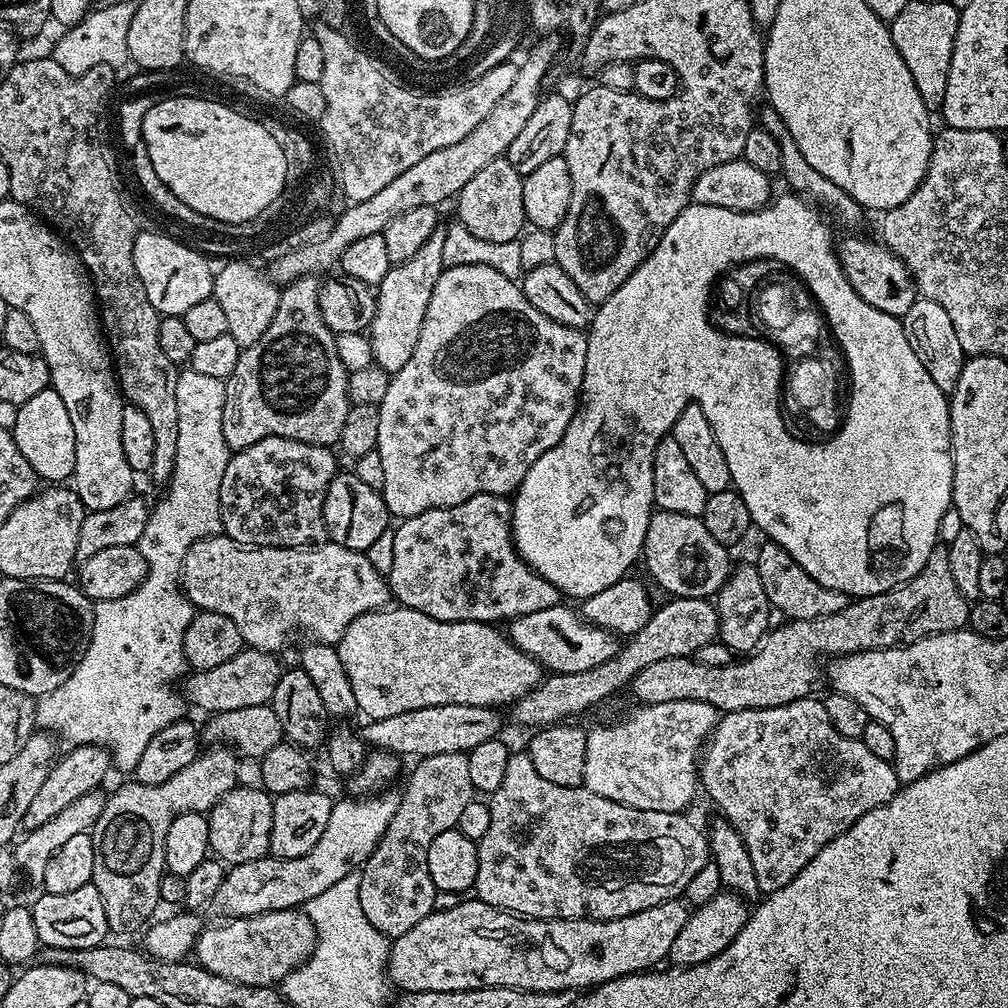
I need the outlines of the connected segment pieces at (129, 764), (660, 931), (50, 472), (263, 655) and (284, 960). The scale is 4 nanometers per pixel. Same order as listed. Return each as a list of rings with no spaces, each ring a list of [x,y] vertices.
[[[191,370],[181,371],[176,381],[178,458],[174,462],[174,474],[163,489],[164,497],[149,511],[146,530],[142,530],[138,547],[142,558],[146,558],[146,578],[135,590],[122,598],[95,601],[92,609],[94,622],[90,646],[86,646],[70,678],[66,678],[66,682],[62,682],[58,690],[50,690],[36,700],[37,729],[51,734],[57,741],[65,740],[68,746],[93,744],[94,747],[105,748],[111,756],[111,763],[117,769],[120,767],[128,773],[138,766],[138,758],[142,758],[150,738],[154,738],[158,730],[166,730],[166,726],[170,726],[175,720],[185,719],[185,697],[181,689],[177,685],[175,688],[172,683],[176,679],[179,681],[186,672],[184,639],[186,626],[190,626],[194,615],[194,605],[184,595],[180,571],[186,558],[186,550],[190,550],[194,542],[207,536],[219,536],[222,532],[220,491],[222,474],[226,474],[230,455],[226,438],[222,438],[222,406],[226,402],[225,381]]]
[[[464,898],[461,904],[452,904],[449,908],[441,907],[422,918],[406,934],[395,937],[388,949],[388,978],[393,985],[400,987],[401,993],[406,992],[453,992],[454,990],[474,990],[475,988],[517,988],[523,992],[572,992],[591,990],[598,984],[605,984],[614,978],[629,976],[635,972],[646,972],[663,965],[668,960],[670,946],[674,943],[682,926],[686,926],[686,918],[690,911],[689,905],[683,899],[658,902],[658,906],[646,906],[646,910],[638,910],[634,914],[626,914],[626,918],[613,920],[530,920],[522,916],[513,916],[511,912],[503,912],[500,908],[486,906],[486,902],[475,898]]]
[[[49,386],[34,394],[30,402],[19,405],[15,412],[16,421],[10,424],[10,431],[18,450],[22,450],[22,458],[30,462],[41,481],[67,481],[74,470],[74,425],[62,398]]]
[[[245,647],[244,651],[234,654],[230,662],[222,662],[222,666],[213,666],[211,670],[201,672],[193,671],[192,677],[189,675],[183,681],[183,695],[189,705],[197,704],[204,714],[215,714],[226,710],[246,710],[246,706],[265,706],[271,701],[280,681],[282,671],[280,658],[274,652]]]
[[[278,910],[257,916],[233,916],[205,927],[196,939],[195,963],[230,982],[248,987],[279,985],[312,955],[316,931],[303,910]]]

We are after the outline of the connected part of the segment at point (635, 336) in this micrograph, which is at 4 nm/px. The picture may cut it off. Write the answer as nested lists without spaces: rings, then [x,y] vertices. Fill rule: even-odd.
[[[787,194],[787,195],[788,195],[788,196],[780,196],[780,195],[777,195],[777,196],[776,196],[776,197],[775,197],[775,199],[773,199],[773,200],[772,200],[772,201],[771,201],[771,202],[769,202],[769,203],[767,203],[767,204],[765,204],[765,205],[764,205],[764,207],[762,207],[762,208],[759,208],[759,209],[758,209],[758,210],[754,210],[754,211],[753,211],[753,212],[735,212],[735,211],[734,211],[734,210],[726,210],[726,209],[725,209],[725,208],[723,208],[723,207],[722,207],[722,206],[706,206],[706,205],[705,205],[705,204],[693,204],[693,203],[689,203],[689,205],[688,205],[688,207],[686,207],[686,208],[684,208],[684,209],[683,209],[683,210],[682,210],[682,214],[678,214],[678,218],[674,218],[674,222],[670,222],[670,226],[669,226],[669,227],[668,227],[668,229],[666,229],[666,231],[665,231],[665,232],[664,232],[664,233],[663,233],[663,234],[662,234],[662,238],[661,238],[661,239],[660,239],[660,241],[658,241],[658,242],[657,242],[657,244],[654,244],[654,245],[652,245],[652,247],[651,247],[651,249],[650,249],[650,251],[649,251],[649,254],[648,254],[648,257],[646,257],[646,258],[645,258],[645,259],[644,259],[644,260],[643,260],[643,262],[642,262],[642,263],[640,263],[640,265],[639,265],[639,266],[638,266],[638,270],[634,270],[634,274],[630,274],[630,278],[626,278],[626,282],[622,282],[622,286],[618,286],[618,290],[614,290],[614,294],[610,294],[610,298],[606,298],[606,299],[605,299],[605,300],[602,300],[602,301],[599,301],[599,304],[598,304],[598,307],[597,307],[597,308],[596,308],[596,309],[595,309],[595,312],[594,312],[594,315],[593,315],[593,318],[592,318],[592,323],[591,323],[591,325],[590,325],[590,327],[589,327],[589,328],[588,328],[588,329],[587,329],[587,332],[586,332],[586,335],[587,335],[587,337],[588,337],[588,349],[587,349],[587,350],[586,350],[586,370],[585,370],[585,371],[584,371],[584,381],[583,381],[583,382],[582,382],[582,386],[581,386],[581,387],[580,387],[580,403],[579,403],[579,404],[577,404],[577,406],[576,406],[576,413],[575,413],[575,414],[574,414],[574,418],[573,418],[573,419],[572,419],[572,421],[571,421],[571,422],[570,422],[570,426],[566,426],[566,434],[565,434],[565,435],[564,435],[564,436],[563,436],[563,438],[561,438],[561,440],[560,440],[560,441],[558,441],[558,443],[556,443],[556,444],[555,444],[555,445],[554,445],[554,447],[552,447],[552,448],[551,448],[551,449],[550,449],[550,450],[546,450],[546,454],[542,454],[542,458],[538,458],[538,462],[534,462],[534,466],[530,466],[530,470],[526,470],[526,478],[522,478],[522,482],[521,482],[521,483],[520,483],[520,484],[519,484],[519,485],[518,485],[518,487],[516,487],[516,491],[515,491],[515,493],[514,493],[514,495],[513,495],[513,496],[512,496],[512,497],[511,497],[511,500],[510,500],[510,503],[511,503],[511,506],[512,506],[512,543],[513,543],[513,544],[515,544],[515,546],[516,546],[516,553],[518,553],[518,554],[519,554],[519,555],[520,555],[520,557],[521,557],[521,558],[523,558],[523,560],[524,560],[524,561],[525,561],[525,562],[527,562],[527,564],[528,564],[528,565],[529,565],[529,566],[531,566],[531,568],[533,568],[533,569],[534,569],[534,571],[535,571],[535,572],[536,572],[536,573],[538,573],[538,574],[539,574],[539,576],[541,576],[541,577],[542,577],[542,578],[546,578],[546,582],[550,582],[550,583],[551,583],[551,584],[553,584],[553,586],[555,586],[555,588],[557,588],[557,589],[558,589],[558,590],[559,590],[559,591],[560,591],[560,593],[561,593],[561,594],[563,594],[563,595],[564,595],[564,596],[565,596],[565,597],[568,597],[568,596],[577,596],[577,601],[580,601],[580,602],[583,602],[583,601],[584,601],[584,600],[586,600],[586,599],[588,599],[588,598],[590,598],[590,597],[591,597],[591,596],[592,596],[592,595],[594,595],[594,594],[597,594],[597,593],[601,593],[601,591],[602,591],[602,590],[605,590],[605,589],[606,589],[606,588],[607,588],[607,587],[608,587],[608,586],[611,586],[611,585],[613,585],[613,584],[615,584],[615,583],[616,583],[616,582],[618,582],[618,581],[619,581],[619,580],[620,580],[620,579],[622,579],[622,578],[624,578],[624,577],[627,577],[627,576],[628,576],[628,575],[629,575],[629,573],[631,573],[631,572],[632,572],[632,571],[633,571],[633,570],[631,570],[631,568],[632,568],[632,563],[634,563],[634,562],[635,562],[635,560],[636,560],[636,563],[637,563],[637,561],[639,561],[639,560],[640,560],[640,559],[641,559],[641,556],[642,556],[642,553],[643,553],[643,550],[644,550],[644,539],[645,539],[645,538],[646,538],[646,526],[650,526],[650,518],[651,518],[651,517],[652,517],[652,514],[653,514],[653,511],[654,511],[654,505],[653,505],[653,502],[652,502],[652,463],[653,463],[653,462],[654,462],[654,450],[655,450],[655,449],[656,449],[656,447],[657,447],[657,446],[658,446],[658,442],[659,442],[659,441],[660,441],[660,439],[662,439],[662,438],[663,438],[663,436],[667,436],[667,435],[669,435],[669,433],[671,433],[671,431],[672,431],[672,427],[673,427],[673,426],[674,426],[674,422],[675,422],[675,421],[676,421],[676,419],[677,419],[677,418],[678,418],[678,414],[682,414],[682,410],[683,410],[683,409],[684,409],[684,408],[685,408],[685,407],[686,407],[686,406],[687,406],[687,405],[688,405],[688,404],[697,404],[697,405],[698,405],[698,406],[702,406],[702,414],[706,414],[706,418],[707,418],[707,419],[708,419],[708,421],[710,421],[710,430],[714,430],[714,438],[718,438],[718,446],[722,446],[722,454],[726,454],[726,466],[730,466],[730,478],[731,478],[731,479],[732,479],[732,488],[733,488],[733,489],[735,489],[735,491],[737,491],[737,492],[739,492],[739,493],[740,493],[740,497],[741,497],[741,498],[742,498],[742,502],[746,502],[746,510],[750,510],[750,518],[751,518],[751,519],[752,519],[752,522],[753,522],[753,525],[755,525],[755,527],[756,527],[756,528],[757,528],[757,529],[758,529],[758,528],[759,528],[759,527],[760,527],[760,528],[761,528],[761,530],[762,530],[762,531],[764,531],[764,532],[765,532],[765,534],[766,534],[766,535],[768,535],[768,536],[765,536],[765,537],[767,537],[767,539],[768,539],[768,540],[769,540],[769,541],[771,541],[771,543],[774,543],[774,544],[777,544],[777,545],[778,545],[778,546],[782,546],[782,550],[786,550],[786,554],[790,554],[790,558],[794,558],[794,562],[798,562],[798,566],[802,566],[802,570],[806,570],[806,574],[810,574],[810,578],[814,578],[814,582],[822,582],[822,586],[826,586],[826,587],[827,587],[827,588],[829,588],[829,589],[830,589],[830,590],[838,590],[838,591],[839,591],[839,592],[841,592],[841,593],[842,593],[842,594],[846,594],[846,595],[847,595],[847,596],[848,596],[848,597],[850,597],[850,598],[859,598],[859,597],[862,597],[862,596],[877,596],[877,595],[878,595],[878,594],[882,594],[882,593],[883,593],[883,592],[889,592],[889,591],[890,591],[890,590],[894,590],[894,589],[895,589],[895,588],[896,588],[896,587],[897,587],[897,586],[898,586],[898,585],[899,585],[899,584],[904,584],[904,583],[905,583],[905,582],[907,582],[907,580],[909,580],[909,579],[910,579],[910,578],[914,578],[914,574],[918,574],[918,573],[919,573],[919,572],[920,572],[920,571],[921,571],[921,570],[922,570],[922,566],[926,566],[926,558],[930,558],[930,554],[931,554],[931,553],[932,553],[932,551],[934,551],[934,550],[935,550],[935,549],[936,549],[936,548],[937,548],[937,546],[938,546],[938,541],[939,541],[939,540],[936,540],[936,539],[938,539],[938,538],[939,538],[939,536],[940,536],[940,523],[942,523],[942,522],[943,522],[943,520],[944,520],[944,515],[946,515],[946,514],[947,514],[947,512],[950,512],[950,509],[951,509],[951,508],[952,508],[952,479],[953,479],[953,478],[954,478],[954,470],[953,470],[953,469],[952,469],[952,443],[951,443],[951,442],[950,442],[950,414],[949,414],[949,413],[948,413],[948,402],[949,402],[949,397],[948,397],[948,396],[947,396],[947,395],[946,395],[946,393],[945,393],[945,392],[943,392],[943,391],[942,391],[942,390],[940,390],[940,389],[939,389],[939,388],[938,388],[938,385],[937,385],[937,383],[935,383],[935,382],[934,382],[934,381],[933,381],[933,379],[932,379],[932,378],[930,378],[930,376],[929,376],[929,374],[928,374],[928,373],[927,373],[927,372],[926,372],[926,369],[925,369],[925,367],[924,367],[924,366],[922,366],[922,363],[921,363],[921,362],[919,362],[919,360],[918,360],[918,355],[917,355],[917,354],[914,354],[914,349],[913,349],[913,347],[911,347],[911,346],[910,346],[910,342],[908,342],[908,341],[907,341],[907,336],[906,336],[906,334],[905,334],[905,333],[904,333],[904,326],[903,326],[903,323],[901,323],[901,321],[900,321],[900,320],[899,320],[899,319],[897,319],[897,317],[894,317],[894,316],[891,316],[891,315],[890,315],[890,314],[882,314],[882,310],[874,310],[874,306],[870,306],[870,302],[862,302],[862,298],[858,298],[858,294],[854,294],[854,288],[853,288],[853,287],[852,287],[852,286],[850,286],[850,282],[846,282],[846,274],[845,274],[845,273],[844,273],[844,271],[843,271],[843,270],[842,270],[842,266],[841,266],[841,265],[840,265],[840,263],[839,263],[839,262],[838,262],[838,258],[837,258],[837,257],[836,257],[836,244],[835,244],[835,243],[834,243],[834,239],[833,239],[833,240],[832,240],[832,232],[831,232],[831,230],[830,230],[830,229],[828,229],[828,224],[829,224],[829,221],[828,221],[828,220],[827,220],[827,219],[825,219],[825,217],[824,217],[824,216],[823,216],[823,215],[822,215],[822,213],[821,213],[821,211],[820,211],[820,209],[819,209],[819,208],[817,208],[817,207],[816,207],[816,205],[815,205],[815,204],[813,204],[813,203],[811,203],[811,202],[809,202],[809,201],[807,201],[807,200],[805,200],[805,199],[804,199],[804,197],[803,197],[803,196],[801,196],[801,195],[799,195],[799,194]],[[776,282],[792,282],[792,284],[796,284],[796,286],[798,286],[798,288],[800,288],[800,290],[802,290],[802,292],[804,292],[804,294],[806,294],[806,298],[808,298],[808,302],[810,302],[810,306],[812,306],[812,310],[816,310],[816,312],[820,312],[820,342],[822,342],[822,344],[825,344],[825,346],[830,346],[830,350],[834,350],[834,347],[835,347],[835,348],[836,348],[836,358],[842,358],[842,361],[843,361],[843,360],[844,360],[844,365],[842,365],[842,368],[843,368],[843,371],[845,371],[845,372],[846,372],[846,391],[848,391],[848,409],[846,409],[846,410],[845,410],[845,412],[844,412],[844,425],[842,425],[842,426],[841,426],[841,428],[840,428],[840,433],[838,433],[838,434],[837,434],[837,436],[836,436],[836,437],[834,437],[834,438],[833,438],[833,440],[828,440],[828,439],[825,439],[825,440],[824,440],[824,441],[823,441],[823,442],[818,442],[818,440],[817,440],[817,437],[815,437],[815,436],[814,436],[814,430],[812,430],[812,428],[808,428],[808,426],[804,426],[804,422],[806,422],[806,420],[802,420],[802,418],[804,418],[804,416],[800,416],[800,414],[794,414],[794,412],[788,412],[788,398],[786,398],[786,394],[788,394],[788,382],[790,382],[790,374],[792,374],[792,368],[794,368],[794,366],[796,366],[796,364],[800,364],[800,362],[806,362],[806,360],[817,360],[817,359],[818,359],[818,357],[817,357],[817,356],[816,356],[816,355],[815,355],[815,354],[814,354],[814,353],[813,353],[813,352],[812,352],[812,350],[810,350],[810,348],[808,348],[808,346],[788,346],[788,344],[780,344],[780,342],[778,342],[778,340],[776,340],[776,338],[774,338],[774,336],[768,336],[768,334],[766,334],[766,332],[764,332],[764,330],[762,330],[762,328],[760,328],[760,326],[758,326],[758,318],[754,318],[754,310],[756,310],[756,304],[758,304],[758,300],[760,300],[760,294],[762,294],[762,292],[764,292],[764,290],[766,290],[766,288],[768,288],[768,286],[770,286],[770,284],[776,284]]]

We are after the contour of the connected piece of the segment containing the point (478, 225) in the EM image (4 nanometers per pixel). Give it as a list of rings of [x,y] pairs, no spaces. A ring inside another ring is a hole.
[[[506,158],[488,163],[483,170],[478,170],[466,186],[462,186],[460,195],[455,197],[456,212],[459,223],[470,230],[477,238],[486,242],[510,242],[519,240],[526,228],[524,207],[522,206],[522,190],[524,189],[524,177],[510,166]]]

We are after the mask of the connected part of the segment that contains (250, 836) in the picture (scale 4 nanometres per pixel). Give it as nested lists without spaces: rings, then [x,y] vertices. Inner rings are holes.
[[[239,785],[220,799],[208,818],[208,847],[211,855],[225,865],[254,862],[269,855],[270,822],[274,822],[273,797],[263,787]]]

